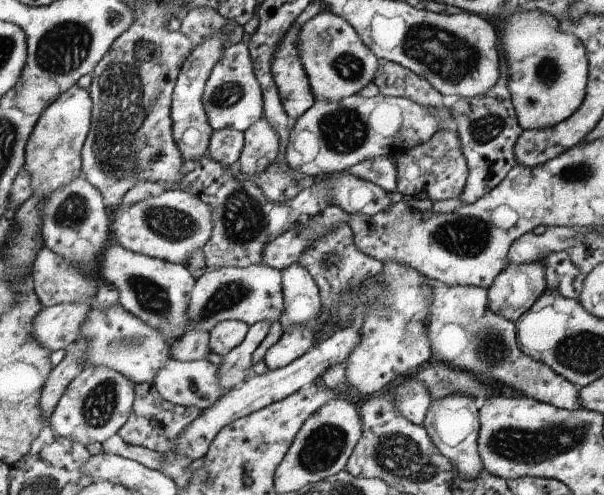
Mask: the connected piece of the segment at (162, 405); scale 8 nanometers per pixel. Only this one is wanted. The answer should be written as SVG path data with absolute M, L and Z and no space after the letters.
M151 383L139 384L136 387L136 399L134 402L134 411L126 426L119 431L118 435L130 445L142 446L155 452L167 455L173 455L176 442L181 438L181 433L196 421L201 415L201 410L194 406L179 406L165 400L156 391Z

